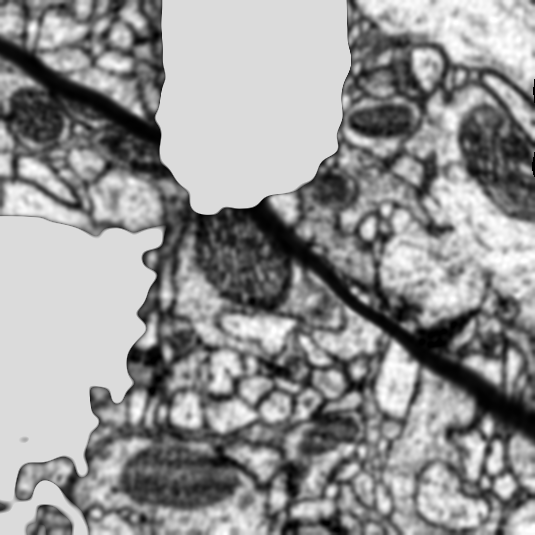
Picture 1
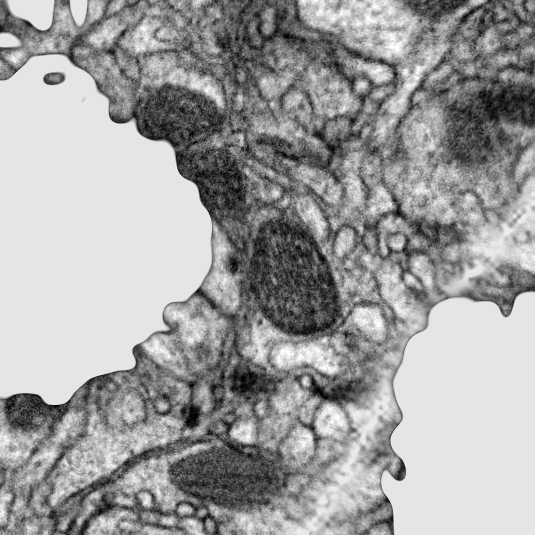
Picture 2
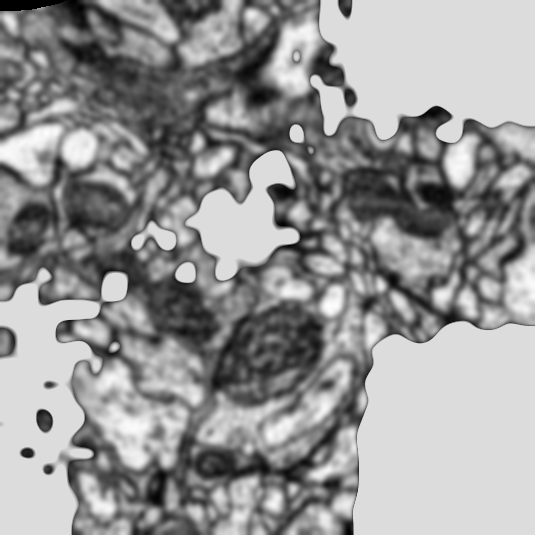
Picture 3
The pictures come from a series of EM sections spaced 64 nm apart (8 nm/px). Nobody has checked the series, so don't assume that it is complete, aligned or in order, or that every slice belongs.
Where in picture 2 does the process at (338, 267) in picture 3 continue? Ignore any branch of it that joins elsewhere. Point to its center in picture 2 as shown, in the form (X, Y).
(323, 183)

